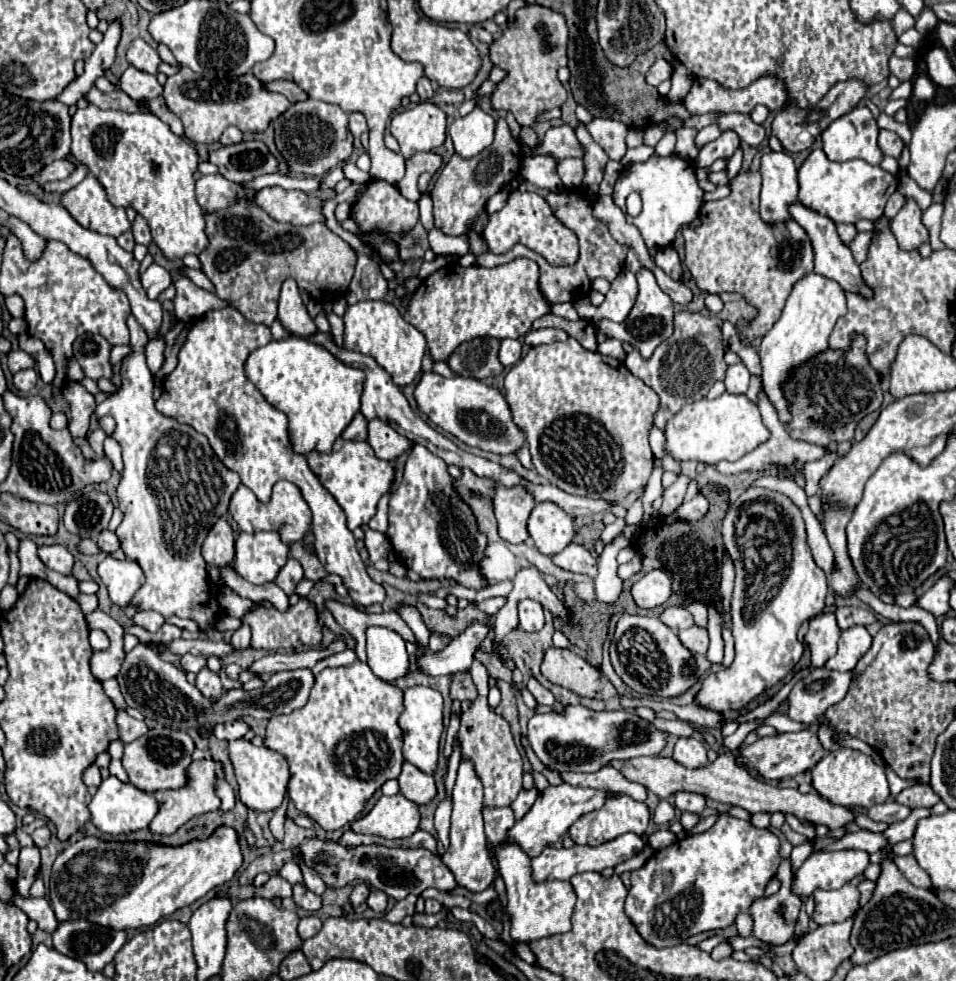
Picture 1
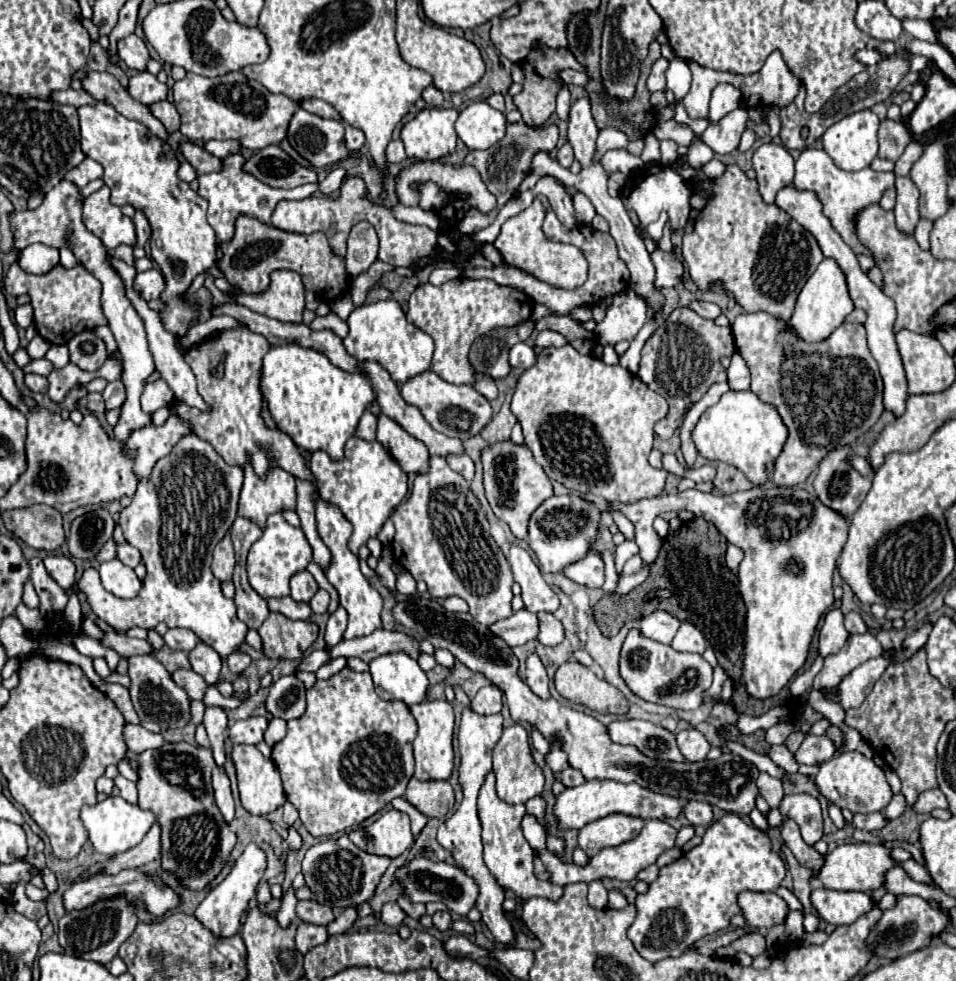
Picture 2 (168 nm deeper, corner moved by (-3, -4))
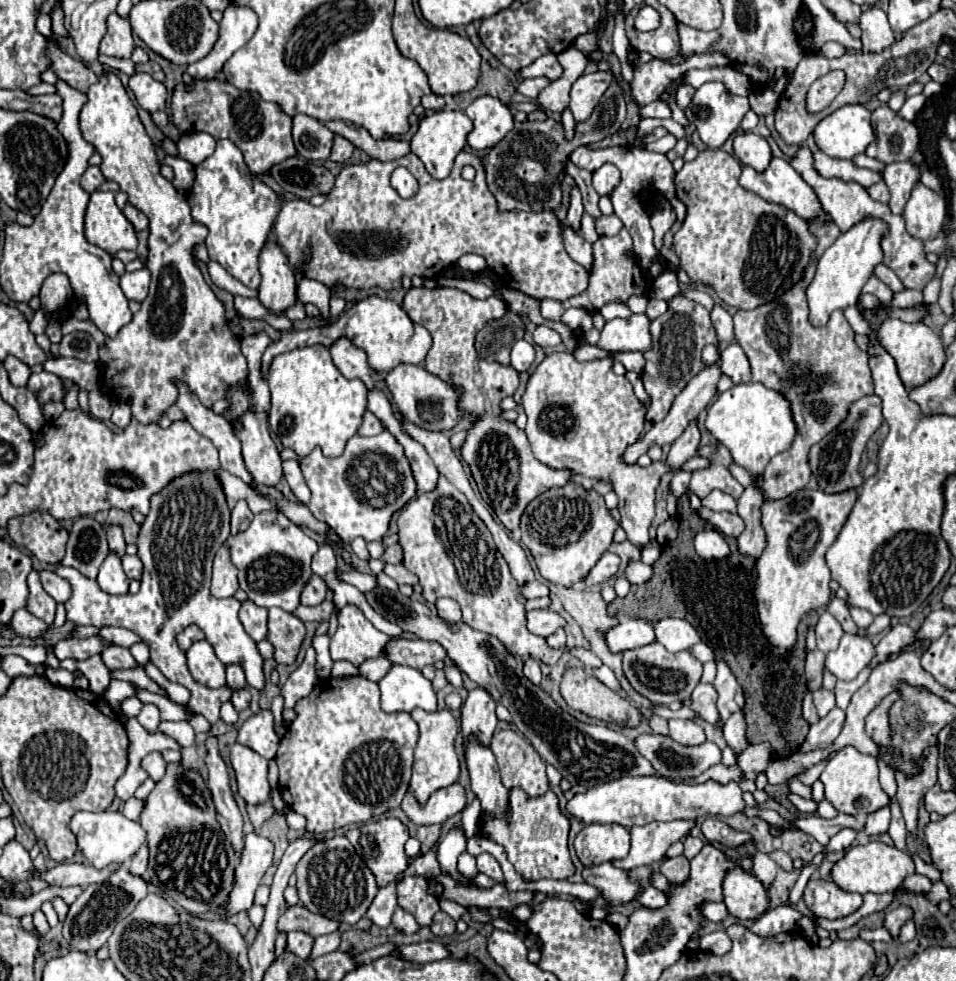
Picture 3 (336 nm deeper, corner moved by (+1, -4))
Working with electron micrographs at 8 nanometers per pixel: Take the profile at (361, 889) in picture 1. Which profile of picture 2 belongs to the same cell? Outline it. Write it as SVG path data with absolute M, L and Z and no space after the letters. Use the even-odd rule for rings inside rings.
M345 908L343 914L341 914L335 922L331 922L331 924L327 926L329 936L337 936L337 934L343 934L343 932L349 932L349 928L351 928L353 922L355 922L355 918L357 918L357 910L355 910L355 908Z

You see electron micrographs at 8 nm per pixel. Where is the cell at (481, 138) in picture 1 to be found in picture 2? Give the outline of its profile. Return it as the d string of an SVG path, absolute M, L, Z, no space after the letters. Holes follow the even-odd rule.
M473 102L459 112L455 122L457 136L469 150L485 150L505 136L505 114L491 108L487 102Z

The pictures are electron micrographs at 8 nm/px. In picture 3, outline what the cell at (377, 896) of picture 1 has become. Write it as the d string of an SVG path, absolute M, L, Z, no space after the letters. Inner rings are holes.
M397 908L397 910L393 912L393 918L391 918L391 924L393 924L393 926L395 926L397 930L405 932L405 934L413 934L413 932L417 932L417 930L419 930L419 924L415 922L413 914L405 912L403 908Z

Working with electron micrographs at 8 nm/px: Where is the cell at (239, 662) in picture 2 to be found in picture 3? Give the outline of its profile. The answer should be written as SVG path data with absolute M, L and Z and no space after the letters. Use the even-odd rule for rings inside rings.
M237 664L227 666L227 686L233 690L239 690L245 686L245 672L241 666L237 666Z

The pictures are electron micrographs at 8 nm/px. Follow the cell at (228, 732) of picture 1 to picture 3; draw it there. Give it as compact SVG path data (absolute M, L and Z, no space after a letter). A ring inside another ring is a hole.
M261 710L243 722L237 732L237 742L255 750L263 758L273 758L277 752L277 734L273 730L273 714L271 710Z

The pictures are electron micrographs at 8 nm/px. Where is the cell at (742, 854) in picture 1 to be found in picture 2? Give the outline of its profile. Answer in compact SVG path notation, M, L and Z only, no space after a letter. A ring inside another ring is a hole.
M725 814L709 826L697 848L661 868L659 878L649 884L649 892L637 896L637 916L627 936L635 950L653 964L681 956L705 934L729 926L731 916L741 912L737 906L739 892L773 892L783 878L785 864L781 856L771 850L769 836L745 824L737 814Z

